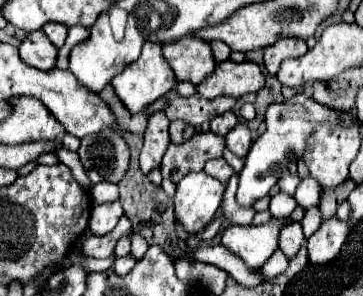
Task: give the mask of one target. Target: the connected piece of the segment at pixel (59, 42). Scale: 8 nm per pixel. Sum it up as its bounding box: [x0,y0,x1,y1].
[42,23,66,47]

